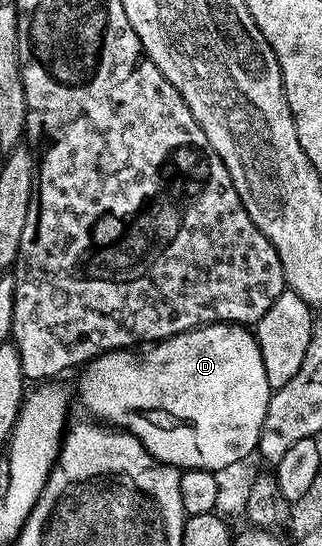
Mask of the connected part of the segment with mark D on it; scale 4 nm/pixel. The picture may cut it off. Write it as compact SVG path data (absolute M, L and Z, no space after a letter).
M219 323L216 325L200 325L196 329L189 329L183 333L177 333L174 337L166 337L163 341L153 342L149 347L141 351L131 351L130 349L111 349L109 353L101 353L92 361L87 361L82 373L78 377L78 389L82 392L82 401L86 404L86 409L90 413L95 413L97 420L102 423L118 421L117 428L128 431L136 438L148 452L154 454L157 461L163 461L165 465L173 464L179 471L189 469L204 469L217 471L230 463L230 461L245 461L248 455L254 453L260 431L264 427L263 413L268 411L270 394L272 392L268 383L268 375L262 373L264 359L260 355L257 336L247 326L233 323Z

